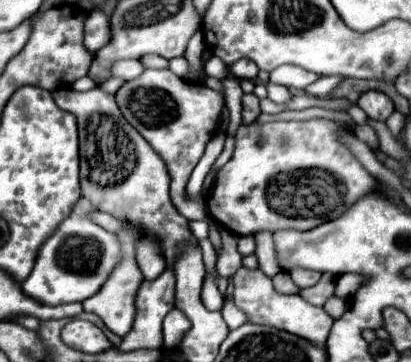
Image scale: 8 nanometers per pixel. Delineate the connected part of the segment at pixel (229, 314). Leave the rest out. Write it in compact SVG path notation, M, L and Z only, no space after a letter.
M230 280L230 286L228 286L228 298L226 298L226 304L222 308L222 316L224 316L224 322L228 324L230 330L248 322L248 316L244 312L240 312L232 302L232 280Z

